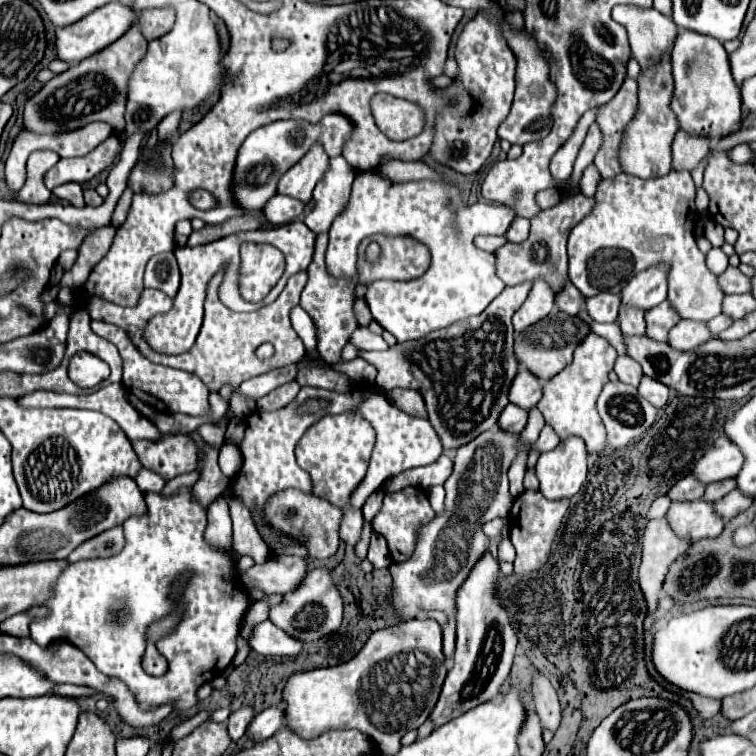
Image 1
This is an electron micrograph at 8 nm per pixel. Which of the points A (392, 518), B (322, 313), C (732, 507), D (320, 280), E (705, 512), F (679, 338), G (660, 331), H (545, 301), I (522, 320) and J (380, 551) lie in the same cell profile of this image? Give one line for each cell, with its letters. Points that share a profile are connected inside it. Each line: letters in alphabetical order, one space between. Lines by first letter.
A
B D
C
E
F
G
H I
J

